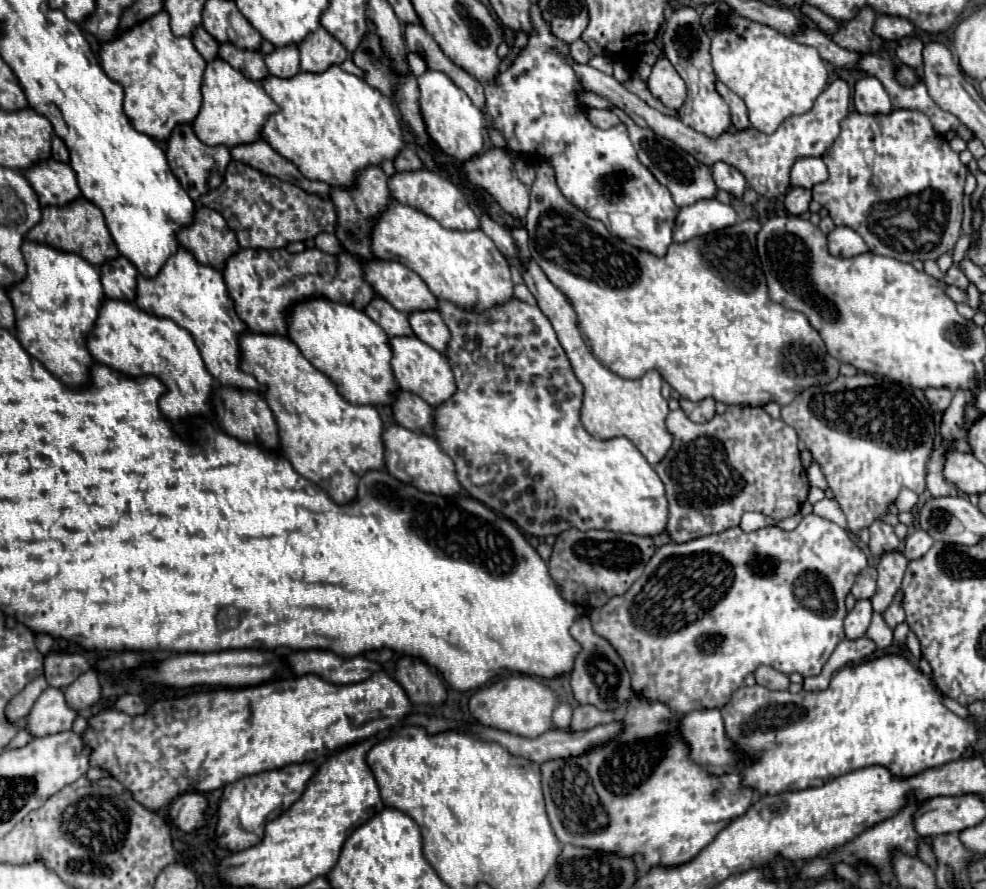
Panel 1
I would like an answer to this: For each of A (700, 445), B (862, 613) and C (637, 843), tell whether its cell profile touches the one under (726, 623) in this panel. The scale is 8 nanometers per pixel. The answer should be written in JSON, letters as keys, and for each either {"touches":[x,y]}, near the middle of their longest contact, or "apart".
{"A":{"touches":[703,536]},"B":{"touches":[843,626]},"C":{"touches":[658,701]}}

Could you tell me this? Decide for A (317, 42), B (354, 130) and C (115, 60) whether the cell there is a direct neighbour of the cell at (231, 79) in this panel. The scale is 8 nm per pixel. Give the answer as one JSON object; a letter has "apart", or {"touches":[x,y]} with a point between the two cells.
{"A":"apart","B":{"touches":[273,112]},"C":{"touches":[201,94]}}

